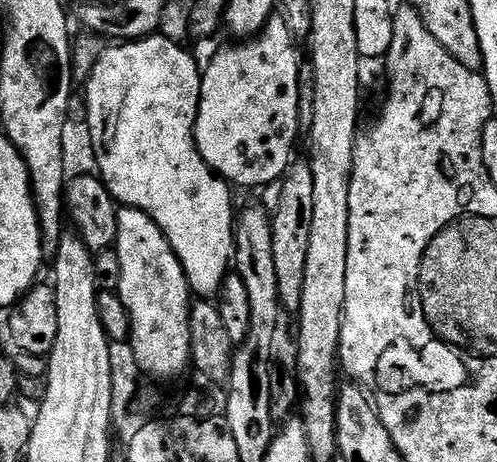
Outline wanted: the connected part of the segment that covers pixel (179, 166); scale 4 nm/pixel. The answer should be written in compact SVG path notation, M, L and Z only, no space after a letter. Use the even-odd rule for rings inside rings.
M161 34L148 36L131 42L120 42L112 48L104 57L97 59L91 65L88 76L88 115L86 121L93 132L94 145L98 155L98 172L102 175L105 186L110 194L123 207L140 208L166 234L174 254L180 259L182 270L188 275L188 284L191 288L191 295L196 298L216 298L221 294L221 288L230 275L230 269L234 264L234 253L236 241L234 239L234 214L232 218L232 192L227 180L213 172L209 161L200 157L200 151L196 148L196 115L200 109L200 78L202 69L196 64L193 53L186 47L181 46L175 39L168 39Z

